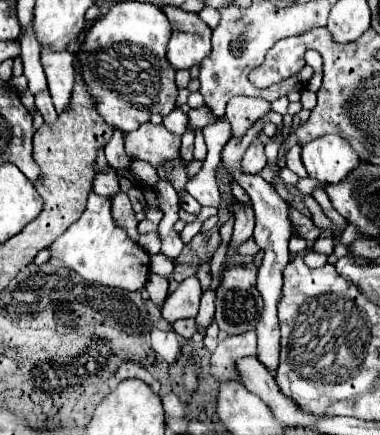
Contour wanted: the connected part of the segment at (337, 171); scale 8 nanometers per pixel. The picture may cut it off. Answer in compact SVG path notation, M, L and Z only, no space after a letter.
M330 134L304 144L302 162L308 176L324 184L338 184L360 164L360 158L344 138Z

